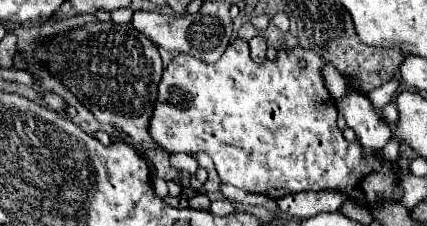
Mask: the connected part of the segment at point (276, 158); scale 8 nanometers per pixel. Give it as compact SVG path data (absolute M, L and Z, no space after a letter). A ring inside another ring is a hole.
M235 38L215 64L205 64L189 54L177 54L163 70L149 132L169 154L207 152L213 158L223 184L231 184L245 192L265 194L273 200L293 192L337 190L347 198L361 202L363 208L383 202L399 202L403 196L399 182L411 172L409 158L399 156L395 162L385 162L379 152L363 150L361 142L345 140L337 126L335 100L331 98L321 74L325 64L329 64L325 58L317 58L311 50L301 50L301 46L291 50L279 48L273 62L265 60L263 64L257 64L249 54L247 40L243 38ZM299 58L307 60L303 68L299 68Z

